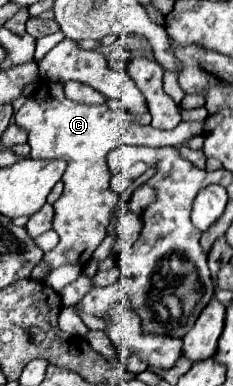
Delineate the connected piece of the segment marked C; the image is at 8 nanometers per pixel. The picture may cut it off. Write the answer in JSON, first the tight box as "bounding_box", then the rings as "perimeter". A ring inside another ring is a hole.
{"bounding_box":[16,80,202,276],"perimeter":[[[40,80],[34,94],[26,98],[26,104],[16,112],[16,124],[26,128],[28,144],[32,148],[30,158],[42,160],[64,160],[66,172],[64,192],[54,202],[52,228],[58,232],[58,246],[44,254],[48,266],[46,276],[64,264],[84,264],[92,258],[94,250],[106,238],[106,226],[110,224],[112,212],[118,208],[120,196],[110,188],[110,166],[108,152],[122,144],[140,142],[142,146],[180,146],[196,134],[202,134],[202,122],[180,122],[174,130],[156,130],[150,124],[138,124],[124,108],[112,110],[108,104],[80,104],[64,96],[60,82]]]}

